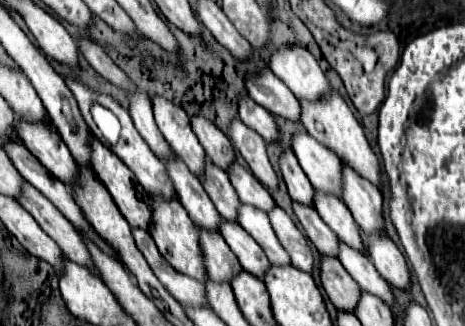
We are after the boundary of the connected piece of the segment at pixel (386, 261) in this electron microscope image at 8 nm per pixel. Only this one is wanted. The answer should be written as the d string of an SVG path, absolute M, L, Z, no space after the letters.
M371 237L369 239L369 255L371 255L375 269L381 273L381 277L389 285L393 285L401 291L411 291L411 275L409 275L407 261L391 239Z

